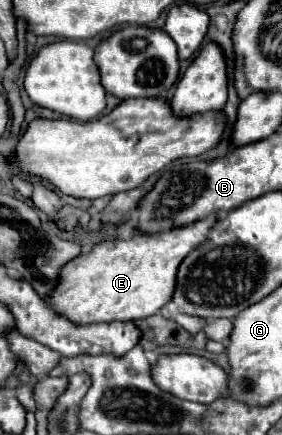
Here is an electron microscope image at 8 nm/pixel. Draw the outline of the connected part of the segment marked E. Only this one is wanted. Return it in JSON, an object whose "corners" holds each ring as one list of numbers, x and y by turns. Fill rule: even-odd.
{"corners":[[213,214,197,222,191,222,189,226,179,226,167,232,157,232,157,234,137,232,129,240,105,240,95,244,89,254,79,254,77,258,65,264,57,288,49,294,51,308,75,324,95,324,95,322,113,322,113,320,131,322,157,314,171,300,171,292,175,290,175,272,179,270,183,256,187,256,187,252,195,250,199,244,203,244,203,240,207,240,215,222,217,216]]}

